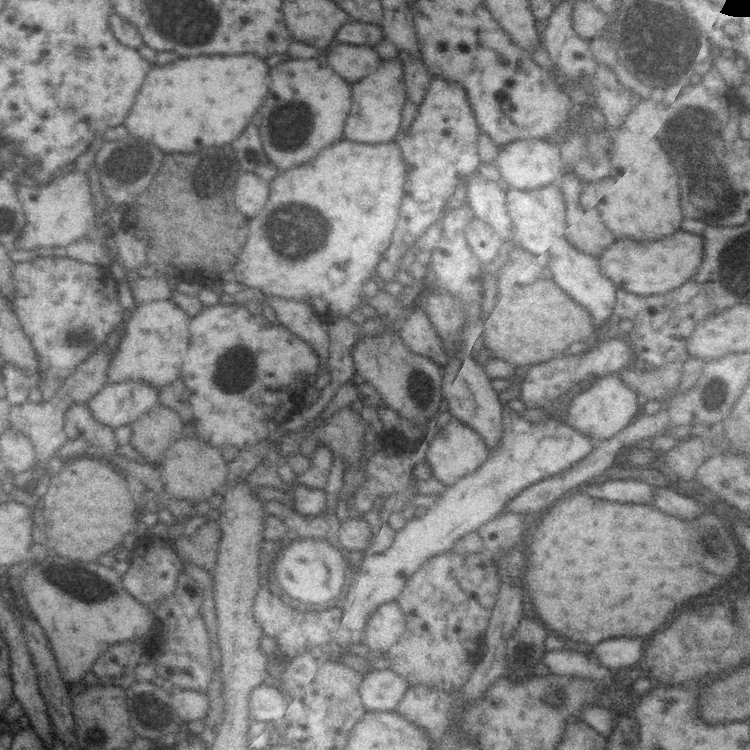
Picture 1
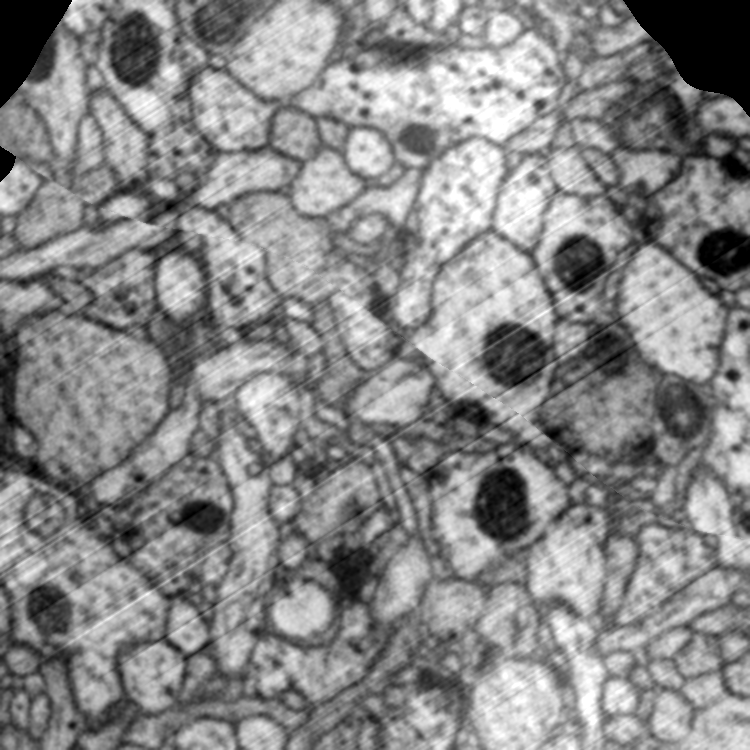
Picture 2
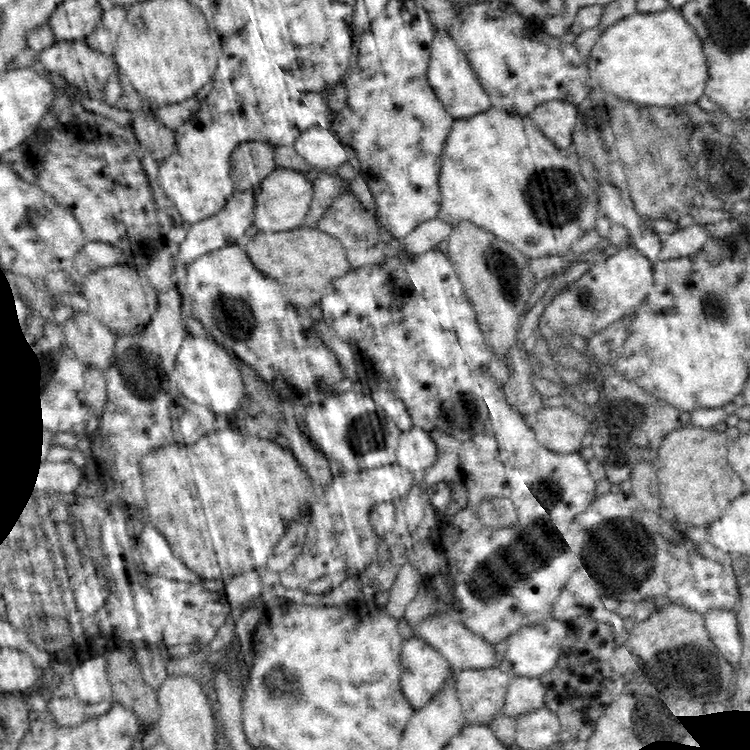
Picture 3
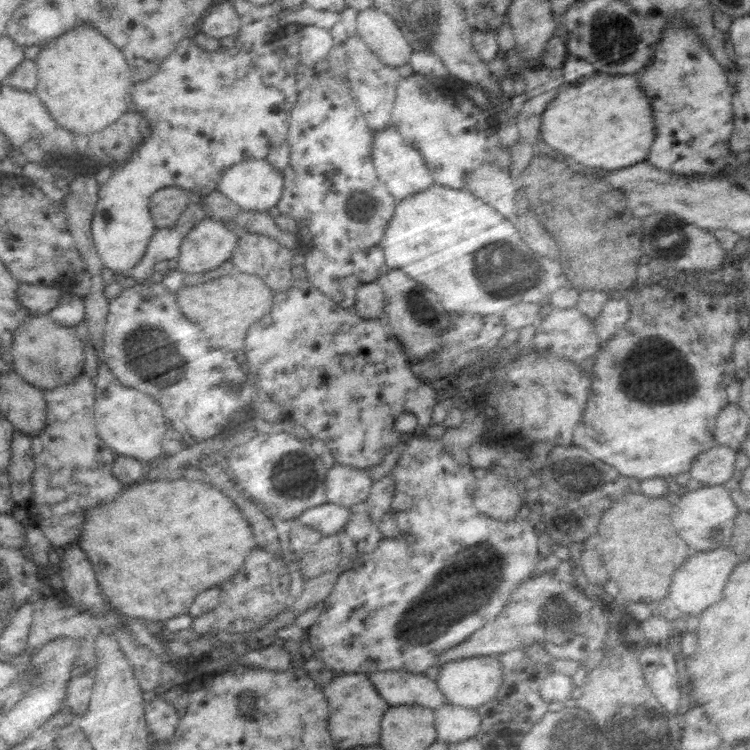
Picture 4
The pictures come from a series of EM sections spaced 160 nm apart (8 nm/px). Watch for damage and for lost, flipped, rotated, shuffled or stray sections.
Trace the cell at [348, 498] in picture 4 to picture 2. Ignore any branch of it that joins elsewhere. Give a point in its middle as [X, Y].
[284, 505]

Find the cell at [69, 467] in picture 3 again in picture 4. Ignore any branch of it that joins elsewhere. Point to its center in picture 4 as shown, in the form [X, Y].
[1, 528]

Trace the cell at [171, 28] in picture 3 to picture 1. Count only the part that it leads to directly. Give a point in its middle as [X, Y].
[636, 189]

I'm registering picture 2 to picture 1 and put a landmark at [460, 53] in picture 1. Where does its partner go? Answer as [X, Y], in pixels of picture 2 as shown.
[493, 98]

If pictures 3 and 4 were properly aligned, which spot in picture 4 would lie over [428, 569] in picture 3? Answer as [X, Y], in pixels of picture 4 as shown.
[350, 605]

